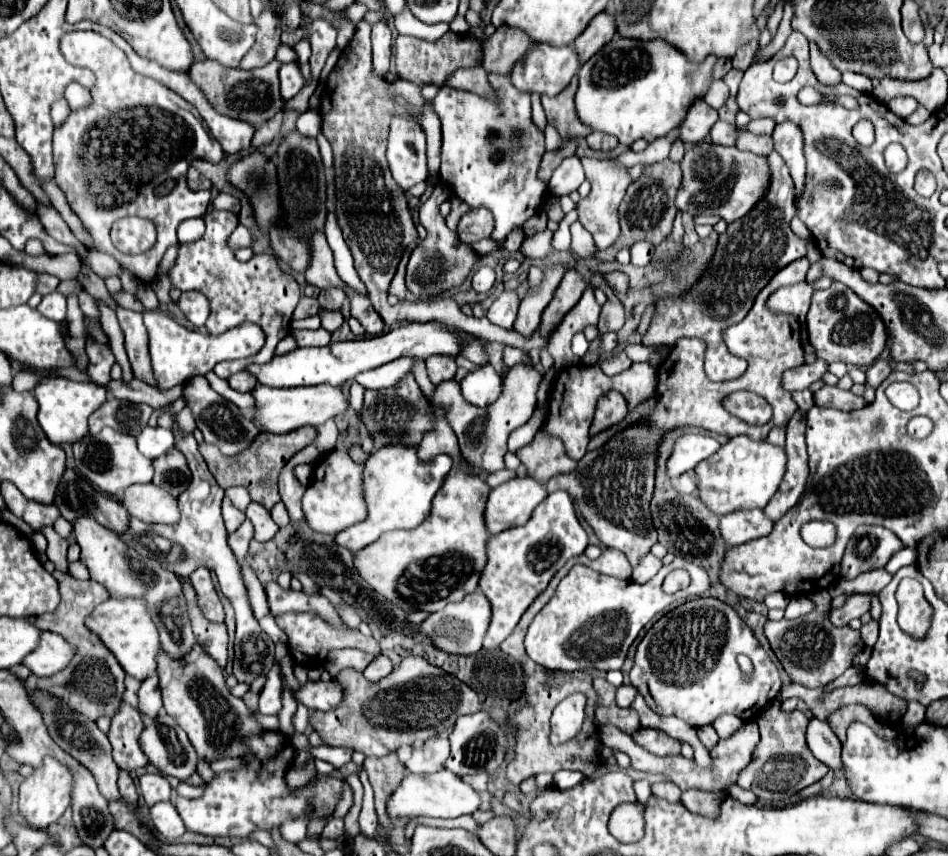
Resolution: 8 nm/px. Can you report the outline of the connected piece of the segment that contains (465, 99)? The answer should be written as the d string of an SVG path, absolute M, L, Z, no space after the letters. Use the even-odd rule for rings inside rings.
M488 75L488 79L494 89L508 89L506 95L500 93L498 103L444 85L440 87L438 95L430 101L430 107L442 123L442 163L438 171L442 185L448 185L454 191L454 195L466 201L468 205L474 205L474 201L482 201L482 207L488 209L496 221L490 237L504 241L516 225L524 225L532 215L536 215L536 209L540 211L544 195L548 191L548 183L536 179L536 171L544 155L544 133L540 133L532 123L528 93L514 89L508 75Z

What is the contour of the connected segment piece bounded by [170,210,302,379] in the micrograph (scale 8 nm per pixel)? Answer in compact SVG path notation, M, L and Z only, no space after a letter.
M208 211L203 217L206 225L205 234L198 241L180 245L180 253L176 265L170 269L172 287L180 291L200 291L206 295L210 303L210 317L206 321L206 329L210 335L224 333L244 321L256 323L266 335L266 355L252 355L236 361L222 361L214 367L214 373L222 379L244 371L250 363L264 363L274 357L274 349L282 337L290 331L292 311L300 301L300 287L296 279L282 271L278 259L272 253L256 253L250 261L238 261L228 247L227 239L236 229L238 217L229 211Z

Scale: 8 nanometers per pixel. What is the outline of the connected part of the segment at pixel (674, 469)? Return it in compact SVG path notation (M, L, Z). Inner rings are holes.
M680 435L666 461L666 475L678 477L686 471L692 471L698 461L710 457L714 451L718 451L718 447L720 443L706 435Z

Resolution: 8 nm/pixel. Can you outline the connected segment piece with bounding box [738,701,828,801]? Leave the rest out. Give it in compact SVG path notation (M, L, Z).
M780 701L768 703L758 717L760 743L754 749L754 761L740 773L738 785L756 793L762 801L780 801L820 781L828 773L828 767L822 765L806 745L804 733L808 721L810 719L798 709L786 713L780 709Z

